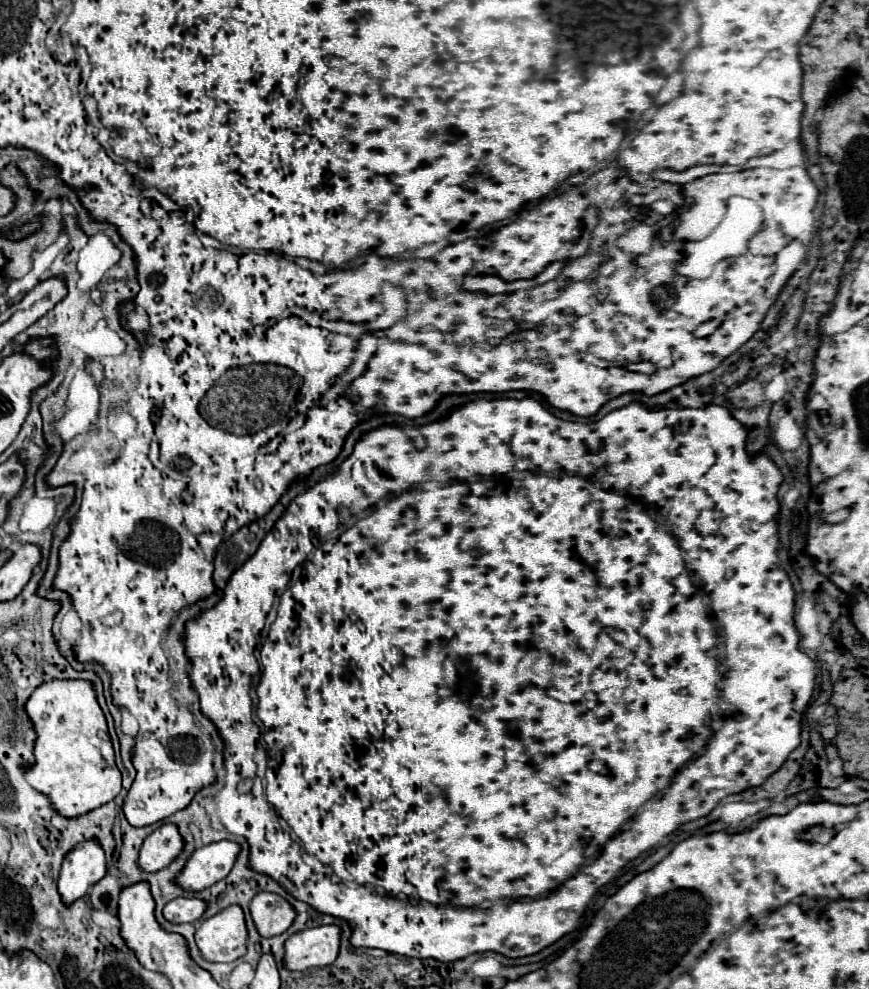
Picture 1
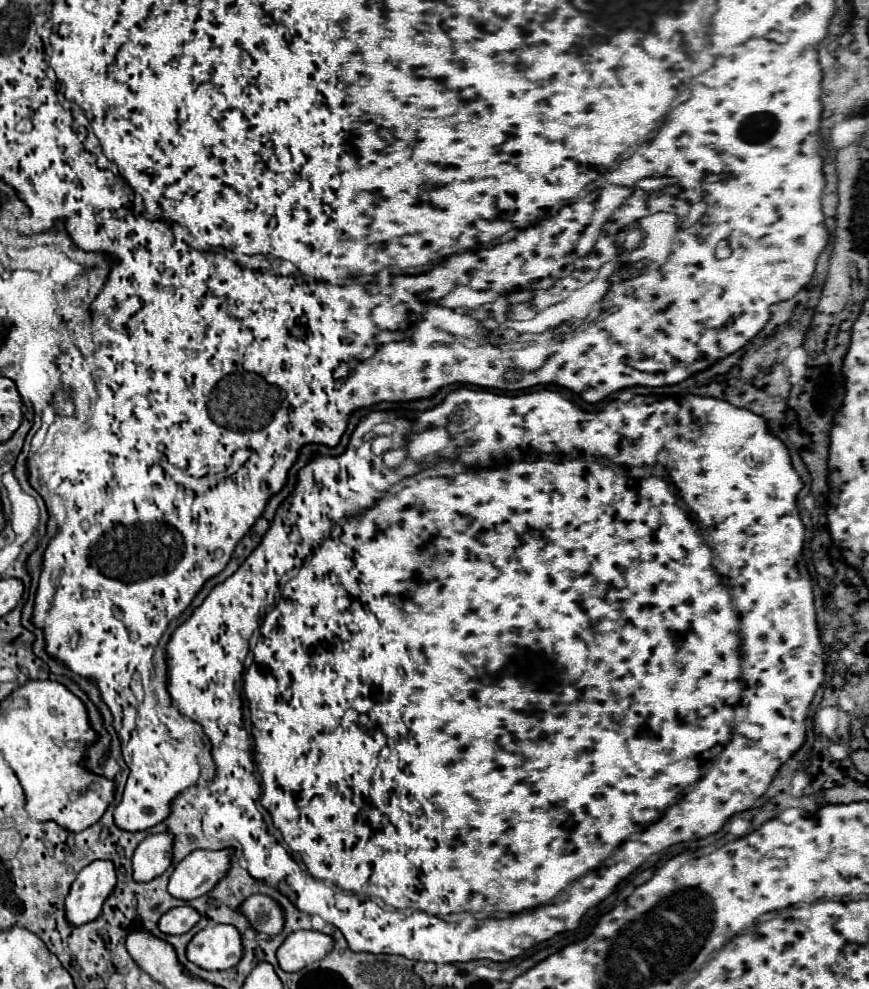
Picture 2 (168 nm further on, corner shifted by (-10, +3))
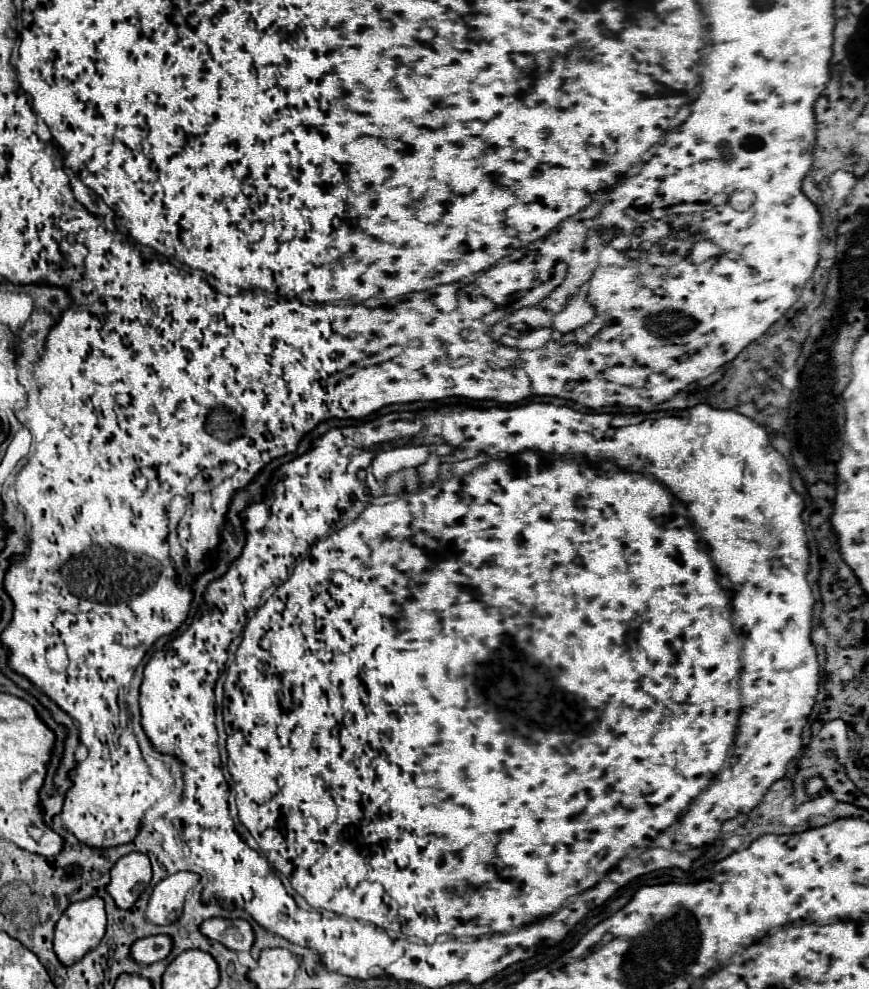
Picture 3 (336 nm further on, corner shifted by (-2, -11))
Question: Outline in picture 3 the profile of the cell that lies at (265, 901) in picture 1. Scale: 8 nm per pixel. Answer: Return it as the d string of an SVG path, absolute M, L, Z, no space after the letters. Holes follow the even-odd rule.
M208 919L200 925L200 933L232 951L250 951L254 943L252 927L244 919Z

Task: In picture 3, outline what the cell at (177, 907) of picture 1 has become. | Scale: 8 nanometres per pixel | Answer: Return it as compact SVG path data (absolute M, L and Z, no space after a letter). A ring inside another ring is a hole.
M154 935L154 937L144 937L132 943L130 947L130 957L136 963L156 963L166 959L170 953L170 937L168 935Z

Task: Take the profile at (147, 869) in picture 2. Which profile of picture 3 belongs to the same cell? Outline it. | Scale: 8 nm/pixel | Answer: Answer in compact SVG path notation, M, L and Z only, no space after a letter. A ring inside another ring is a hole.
M128 853L120 857L110 869L110 883L106 891L114 899L116 907L130 909L138 895L148 887L152 879L152 867L144 853Z

